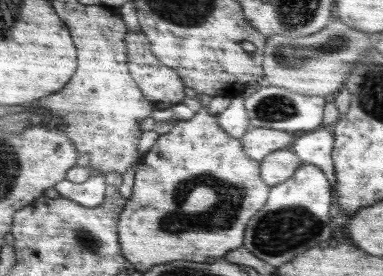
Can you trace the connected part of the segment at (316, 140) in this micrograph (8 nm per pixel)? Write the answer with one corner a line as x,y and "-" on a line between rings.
322,127
298,134
291,146
303,163
315,164
322,168
332,187
335,186
335,169
331,154
333,141
335,140
331,129

